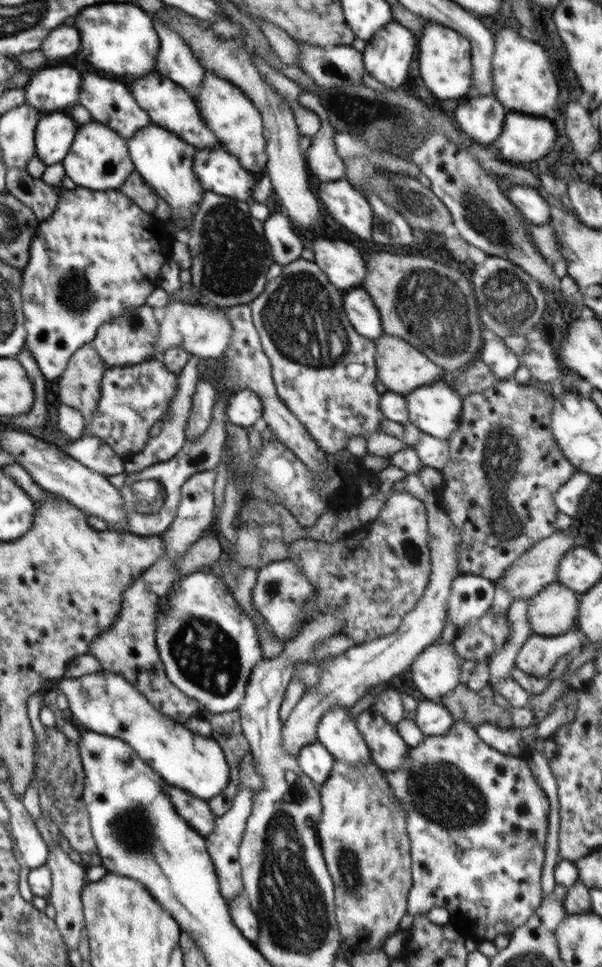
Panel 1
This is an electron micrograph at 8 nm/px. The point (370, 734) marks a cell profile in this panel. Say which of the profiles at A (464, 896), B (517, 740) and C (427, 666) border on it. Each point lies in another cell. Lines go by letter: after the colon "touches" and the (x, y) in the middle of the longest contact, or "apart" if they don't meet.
A: touches (400, 765)
B: apart
C: apart

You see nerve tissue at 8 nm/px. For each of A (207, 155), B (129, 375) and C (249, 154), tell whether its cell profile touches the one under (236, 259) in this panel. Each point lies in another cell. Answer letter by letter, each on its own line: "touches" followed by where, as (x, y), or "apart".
A: touches (213, 193)
B: apart
C: apart

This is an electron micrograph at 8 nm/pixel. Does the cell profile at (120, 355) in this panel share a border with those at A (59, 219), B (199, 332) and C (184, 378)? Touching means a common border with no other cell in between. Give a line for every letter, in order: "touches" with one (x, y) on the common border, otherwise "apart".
A: touches (115, 317)
B: touches (155, 342)
C: apart

